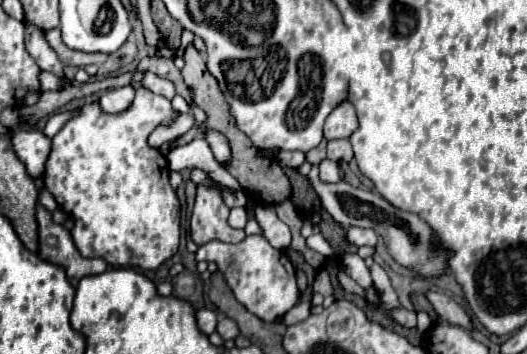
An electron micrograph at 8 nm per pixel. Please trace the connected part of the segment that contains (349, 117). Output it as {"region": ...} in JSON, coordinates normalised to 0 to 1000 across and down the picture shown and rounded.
{"region":[[[651,282],[617,339],[617,362],[613,379],[620,395],[636,395],[636,390],[662,390],[666,373],[674,373],[677,362],[677,328],[674,328],[674,305],[662,282]]]}

